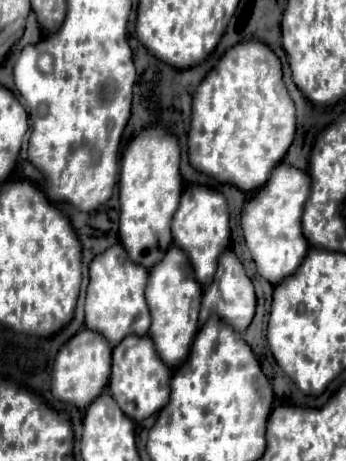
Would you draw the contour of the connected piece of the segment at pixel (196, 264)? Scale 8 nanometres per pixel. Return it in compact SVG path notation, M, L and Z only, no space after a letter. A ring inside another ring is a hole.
M190 185L182 193L180 209L176 209L176 217L172 219L172 237L174 243L184 249L190 257L190 263L196 271L196 279L202 287L212 283L218 255L230 245L230 223L228 223L228 205L224 195L216 193L204 185Z

